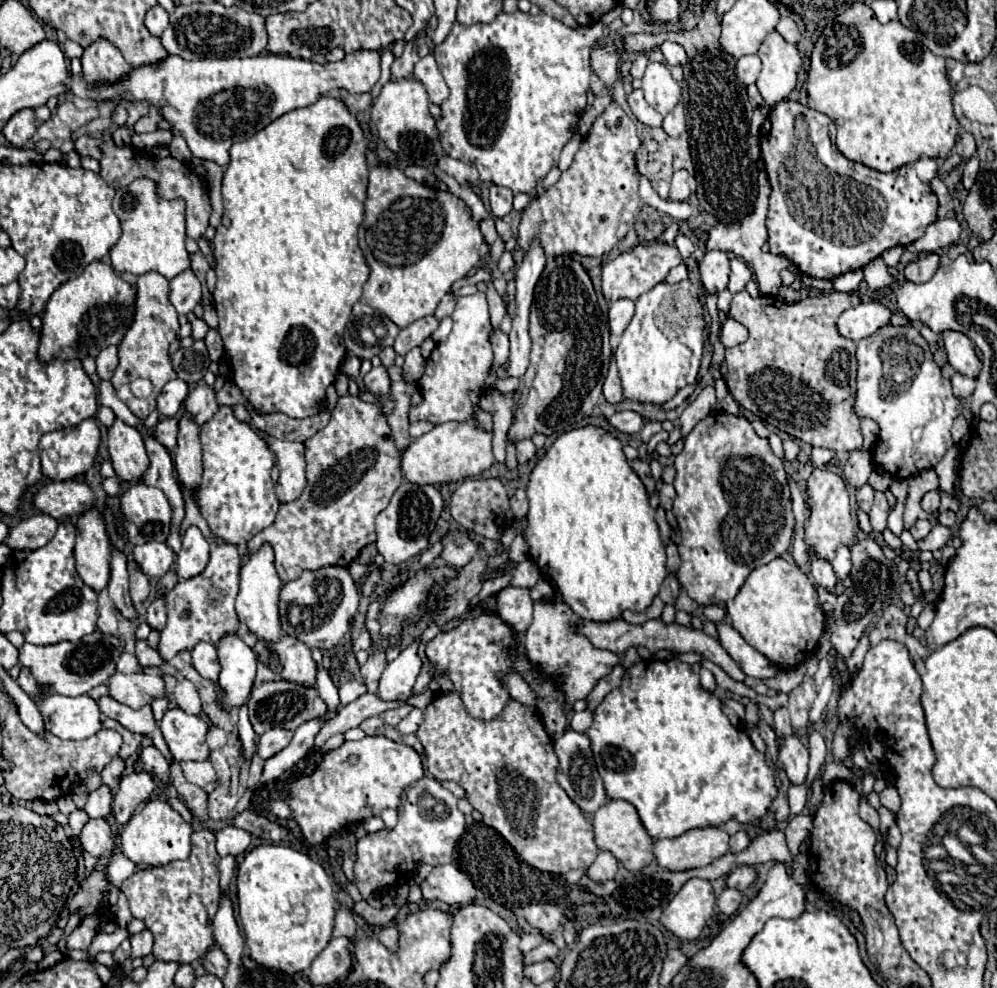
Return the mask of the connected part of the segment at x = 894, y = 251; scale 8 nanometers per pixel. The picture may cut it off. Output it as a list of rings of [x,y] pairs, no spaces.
[[[892,247],[892,249],[884,251],[882,261],[884,261],[888,267],[896,267],[896,265],[900,263],[900,257],[902,257],[902,253],[904,253],[904,251],[906,251],[904,247]]]

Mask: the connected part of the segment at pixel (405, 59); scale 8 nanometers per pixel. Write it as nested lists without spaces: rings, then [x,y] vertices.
[[[406,43],[406,49],[400,57],[394,59],[392,63],[392,79],[400,81],[400,79],[408,79],[412,77],[412,67],[418,61],[418,49],[416,43]]]

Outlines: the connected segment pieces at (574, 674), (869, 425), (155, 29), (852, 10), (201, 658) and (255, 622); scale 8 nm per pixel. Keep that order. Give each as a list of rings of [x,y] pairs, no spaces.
[[[540,599],[534,603],[534,619],[528,631],[524,633],[524,647],[528,659],[540,665],[542,671],[556,673],[562,677],[564,693],[568,695],[568,703],[584,699],[592,693],[596,683],[606,677],[616,665],[620,665],[620,655],[612,651],[594,649],[584,635],[576,635],[572,625],[582,621],[576,613],[572,613],[562,601],[558,599]]]
[[[862,419],[860,431],[862,431],[862,437],[864,437],[862,449],[864,449],[864,451],[872,449],[874,443],[876,443],[876,439],[878,439],[878,431],[880,431],[880,429],[876,427],[876,423],[872,423],[872,419]]]
[[[156,5],[156,7],[152,7],[152,9],[148,11],[144,23],[146,23],[146,27],[148,27],[148,31],[150,31],[152,35],[160,37],[162,31],[168,27],[168,11],[162,9],[160,5]]]
[[[852,3],[844,13],[840,13],[838,17],[834,17],[830,23],[826,23],[826,27],[822,29],[816,45],[814,45],[814,51],[812,51],[812,57],[810,57],[810,71],[808,71],[808,83],[806,83],[806,91],[808,91],[808,105],[824,115],[828,115],[834,125],[836,125],[836,145],[838,149],[842,151],[842,155],[850,161],[856,161],[856,163],[862,163],[870,169],[876,169],[876,171],[894,171],[902,165],[908,165],[908,163],[914,163],[916,159],[920,157],[942,157],[946,153],[950,153],[950,149],[954,147],[956,143],[956,129],[958,129],[958,121],[954,117],[954,111],[952,111],[952,87],[946,79],[946,61],[944,57],[936,57],[932,55],[932,51],[928,51],[928,47],[922,45],[922,41],[918,39],[918,35],[914,31],[908,31],[900,21],[890,21],[886,25],[878,23],[878,19],[874,17],[874,11],[864,5],[864,3]]]
[[[198,643],[192,649],[192,665],[194,665],[194,669],[204,679],[216,681],[218,673],[220,673],[220,663],[218,663],[218,657],[216,657],[216,647],[212,643]]]
[[[264,543],[258,551],[248,553],[246,563],[240,567],[240,593],[236,597],[236,613],[240,621],[258,639],[266,639],[266,641],[280,639],[280,619],[278,619],[280,587],[282,587],[282,581],[274,567],[274,551],[268,543]]]

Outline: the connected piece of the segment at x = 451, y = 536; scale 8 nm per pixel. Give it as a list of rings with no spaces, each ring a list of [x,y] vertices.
[[[464,529],[450,531],[442,541],[444,541],[444,551],[440,557],[452,567],[460,569],[468,565],[476,553],[476,543],[466,535]]]

